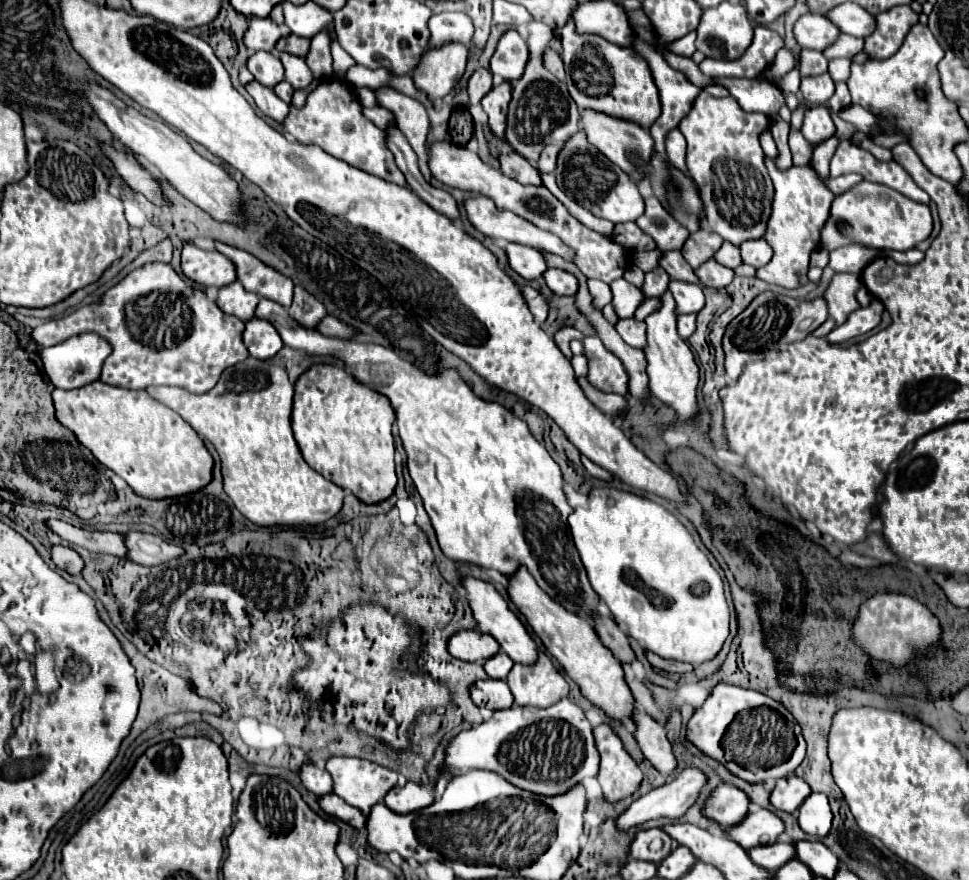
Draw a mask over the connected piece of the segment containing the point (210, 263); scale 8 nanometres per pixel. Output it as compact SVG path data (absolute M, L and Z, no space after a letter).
M183 245L181 253L183 273L205 287L223 287L235 281L235 265L219 251L203 251L195 245Z

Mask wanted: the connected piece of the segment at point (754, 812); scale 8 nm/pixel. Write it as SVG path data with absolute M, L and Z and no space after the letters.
M753 807L737 825L725 829L727 837L737 845L741 845L743 849L775 843L775 837L781 831L783 831L783 821L775 813L759 807Z

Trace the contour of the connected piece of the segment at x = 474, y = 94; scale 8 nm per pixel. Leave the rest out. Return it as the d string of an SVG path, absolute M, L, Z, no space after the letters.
M477 69L471 77L469 77L469 103L477 105L489 91L491 91L491 73L487 69Z

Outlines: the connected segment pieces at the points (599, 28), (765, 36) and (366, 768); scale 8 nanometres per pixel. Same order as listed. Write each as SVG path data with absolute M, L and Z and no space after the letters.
M611 1L583 3L573 13L573 23L579 35L599 35L613 45L629 47L633 39L625 11Z
M757 25L753 41L740 59L731 62L727 59L705 58L699 63L699 69L705 75L714 78L757 79L767 69L767 65L775 61L775 55L781 49L781 45L781 35L777 35L765 25Z
M331 757L327 761L327 771L333 777L333 793L339 795L343 801L347 801L349 805L361 809L363 815L371 813L371 807L375 803L381 803L383 797L387 795L389 789L393 789L393 785L397 785L399 773L387 767L381 767L377 763L365 761L365 759L357 759L357 757Z

